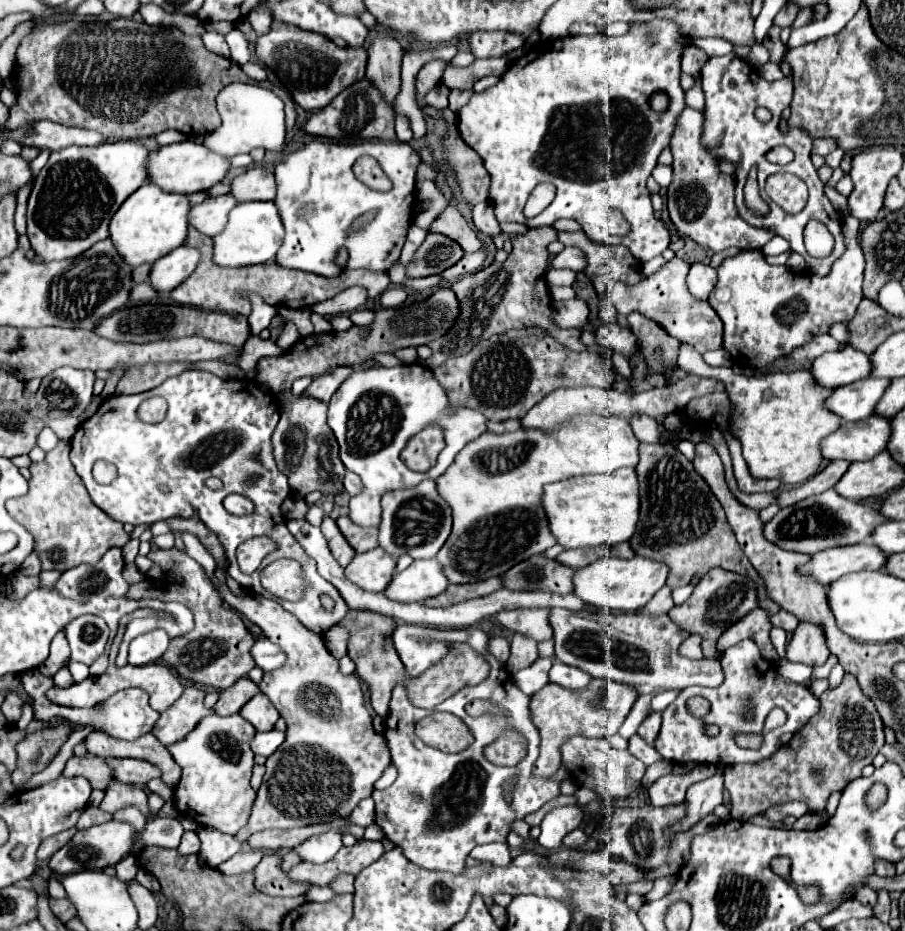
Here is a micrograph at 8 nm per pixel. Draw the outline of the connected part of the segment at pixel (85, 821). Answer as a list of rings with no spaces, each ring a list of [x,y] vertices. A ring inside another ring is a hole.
[[[86,807],[82,813],[82,819],[78,819],[76,829],[88,829],[92,825],[100,825],[100,823],[106,823],[110,819],[112,819],[110,813],[104,813],[98,807]]]

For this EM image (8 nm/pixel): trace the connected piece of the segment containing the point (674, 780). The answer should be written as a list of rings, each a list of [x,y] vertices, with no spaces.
[[[698,765],[692,773],[686,773],[686,775],[676,775],[676,773],[668,773],[664,777],[660,777],[650,789],[648,789],[648,795],[650,795],[650,803],[652,805],[672,805],[672,803],[682,803],[684,801],[684,793],[686,793],[686,787],[694,785],[710,775],[716,773],[715,765]]]

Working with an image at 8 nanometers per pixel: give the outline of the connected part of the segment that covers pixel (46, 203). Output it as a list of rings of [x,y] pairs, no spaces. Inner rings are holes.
[[[138,141],[66,147],[52,153],[28,199],[28,239],[40,261],[72,259],[106,239],[112,215],[146,183],[146,157],[148,149]]]

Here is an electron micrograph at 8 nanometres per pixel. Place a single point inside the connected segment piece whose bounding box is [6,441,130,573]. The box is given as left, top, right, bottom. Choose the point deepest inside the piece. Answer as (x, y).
(68, 529)

